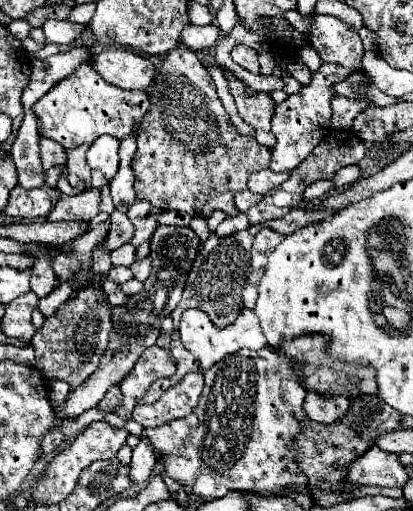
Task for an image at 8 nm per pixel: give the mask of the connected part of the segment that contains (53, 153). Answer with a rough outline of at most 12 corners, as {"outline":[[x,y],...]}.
{"outline":[[40,137],[44,169],[66,163],[66,151]]}

